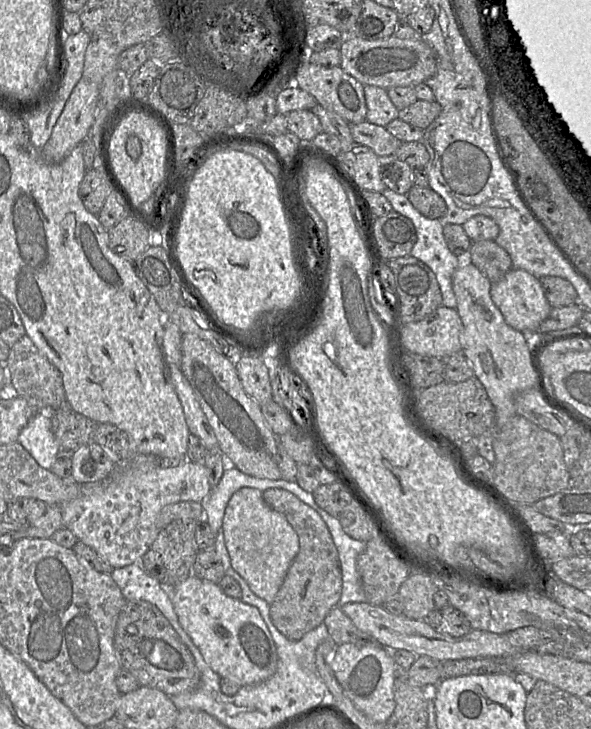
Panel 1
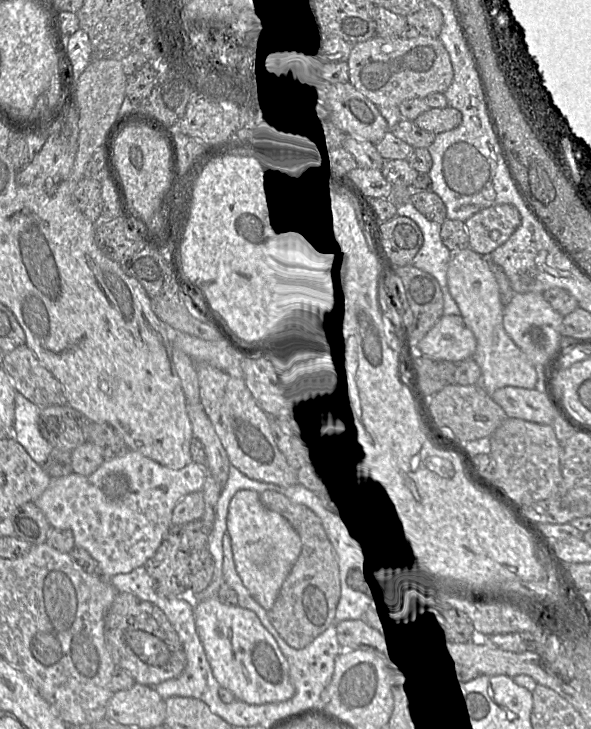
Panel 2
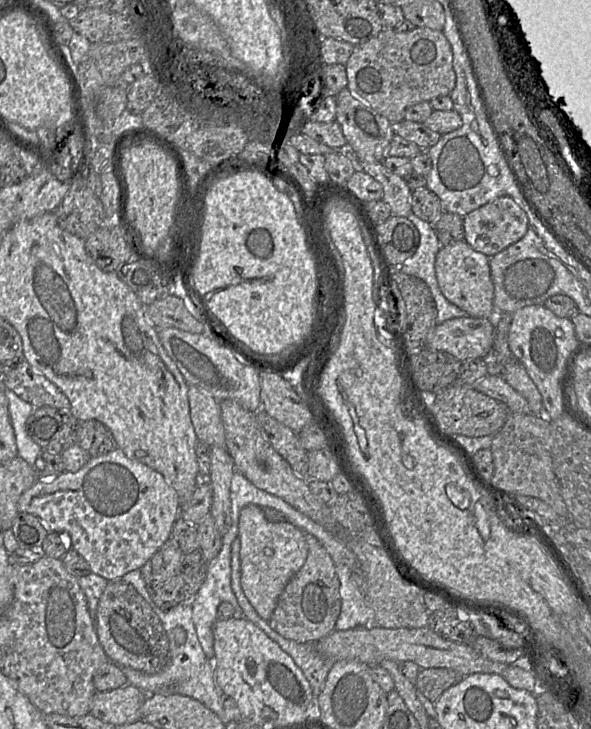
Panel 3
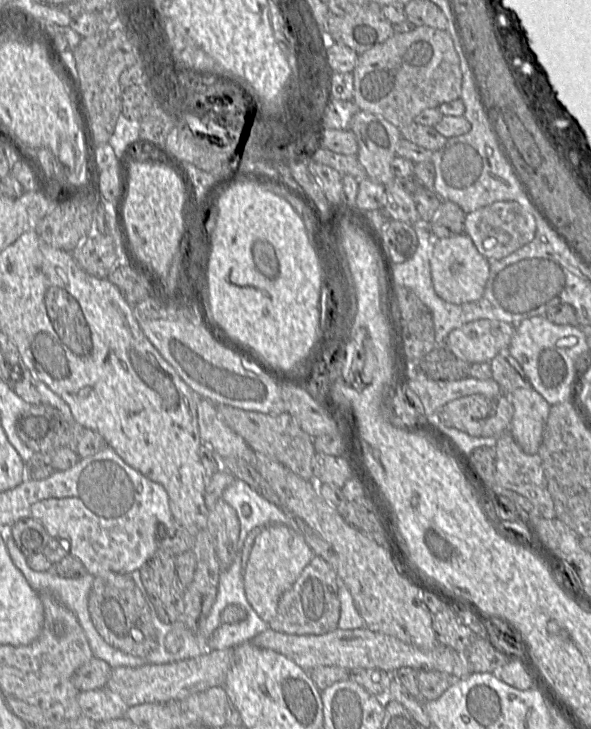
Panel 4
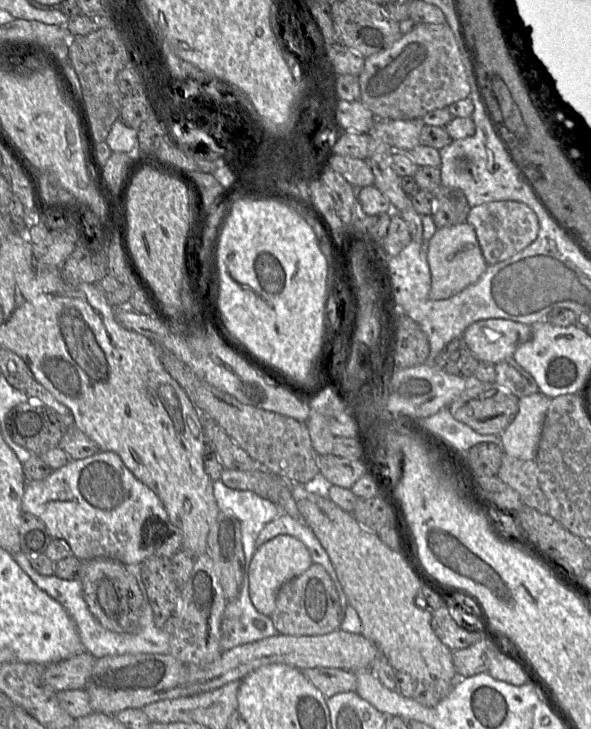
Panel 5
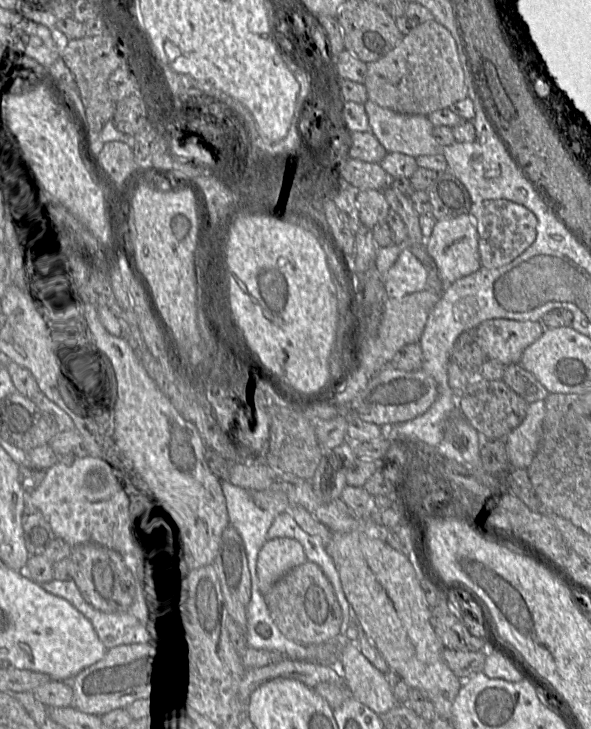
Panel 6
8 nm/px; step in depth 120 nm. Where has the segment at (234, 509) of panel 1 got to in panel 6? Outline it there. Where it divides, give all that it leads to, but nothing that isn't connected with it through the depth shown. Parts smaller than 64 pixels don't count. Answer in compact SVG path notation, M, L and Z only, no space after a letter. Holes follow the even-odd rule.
M274 538L264 543L257 557L258 586L264 596L292 568L307 561L303 546L293 538Z

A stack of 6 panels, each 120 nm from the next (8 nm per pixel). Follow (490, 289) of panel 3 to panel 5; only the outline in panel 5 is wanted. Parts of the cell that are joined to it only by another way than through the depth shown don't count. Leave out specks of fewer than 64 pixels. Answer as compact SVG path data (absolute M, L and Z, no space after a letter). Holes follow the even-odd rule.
M466 221L453 226L437 228L426 242L426 257L431 273L429 298L441 300L452 297L475 283L487 269L474 227Z

